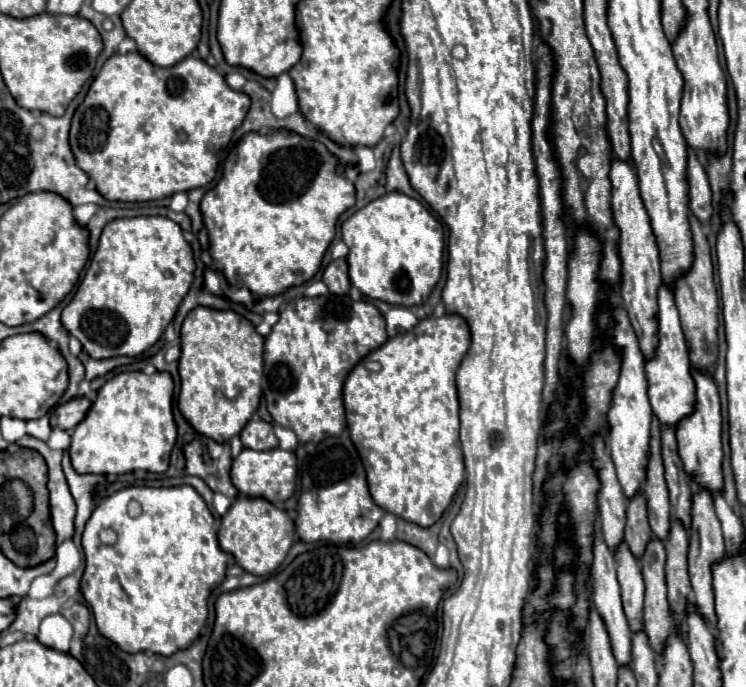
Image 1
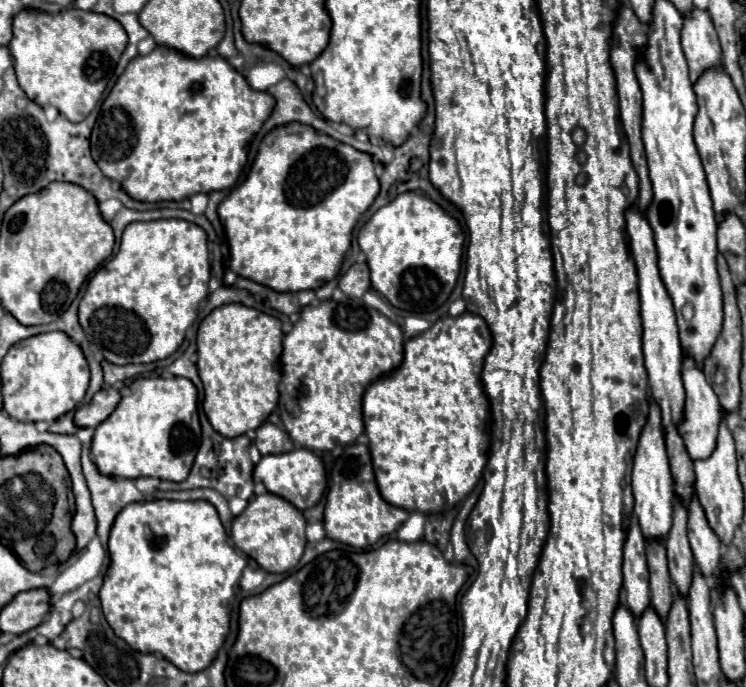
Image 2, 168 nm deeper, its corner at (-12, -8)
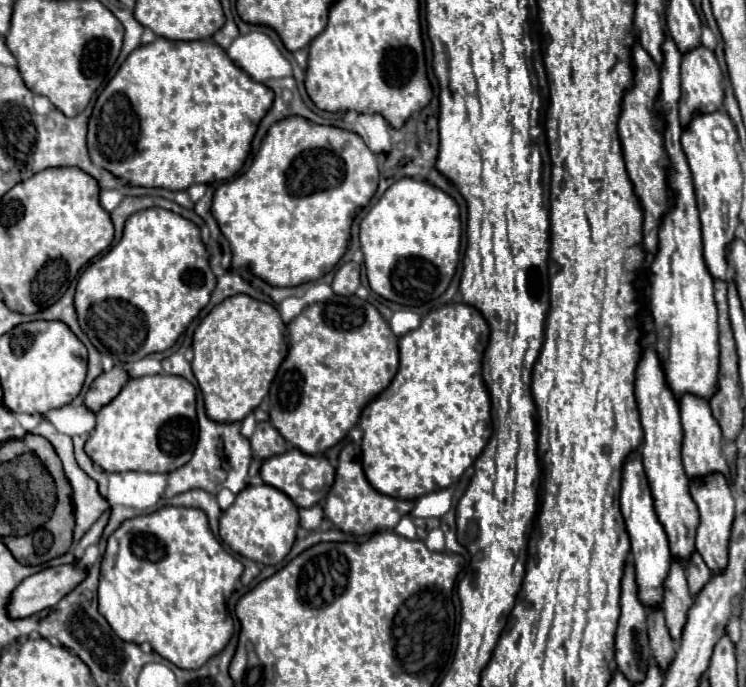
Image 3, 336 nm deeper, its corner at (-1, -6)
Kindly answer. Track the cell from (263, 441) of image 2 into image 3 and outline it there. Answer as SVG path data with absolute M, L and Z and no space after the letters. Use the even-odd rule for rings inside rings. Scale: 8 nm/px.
M257 423L257 429L251 437L251 449L255 459L267 459L279 453L287 451L287 441L281 437L281 433L271 423Z

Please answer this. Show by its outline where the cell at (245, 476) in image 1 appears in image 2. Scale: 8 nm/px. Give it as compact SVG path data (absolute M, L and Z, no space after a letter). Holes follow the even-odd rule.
M294 449L290 453L282 455L266 455L254 469L254 481L262 481L266 489L274 495L284 497L290 501L296 509L304 511L308 507L318 505L326 491L326 467L318 455L314 455L310 449Z

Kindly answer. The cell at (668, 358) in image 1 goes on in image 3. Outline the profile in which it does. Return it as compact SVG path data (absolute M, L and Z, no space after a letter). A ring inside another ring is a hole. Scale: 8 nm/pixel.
M685 393L681 397L681 423L683 423L683 467L685 473L695 479L695 477L703 477L707 473L719 471L719 473L729 473L729 467L725 463L725 457L721 453L721 427L715 421L707 399L699 397L699 395L691 395Z

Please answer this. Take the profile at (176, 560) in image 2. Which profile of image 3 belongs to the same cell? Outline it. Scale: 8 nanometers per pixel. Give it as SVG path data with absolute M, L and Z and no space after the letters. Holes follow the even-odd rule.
M165 505L165 507L161 507L161 509L157 509L149 515L139 515L139 517L133 517L129 521L123 521L121 527L107 539L107 549L105 549L105 555L103 555L103 561L101 561L101 577L99 577L99 613L107 619L111 629L123 641L131 641L131 643L137 643L137 645L149 643L155 653L159 653L163 659L171 661L179 669L198 669L209 657L217 655L233 635L233 621L229 621L225 601L233 593L233 587L235 587L241 573L243 573L243 565L233 555L229 555L223 549L223 545L213 537L211 529L209 529L209 521L207 521L205 513L201 513L201 509Z

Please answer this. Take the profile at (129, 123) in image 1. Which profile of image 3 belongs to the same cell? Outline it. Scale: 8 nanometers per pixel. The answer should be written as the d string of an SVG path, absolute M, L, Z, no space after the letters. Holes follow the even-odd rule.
M157 37L153 43L137 47L125 59L125 63L119 67L117 75L99 93L99 97L95 101L95 107L93 107L93 115L89 119L89 131L87 131L89 157L93 161L93 165L107 169L109 173L113 173L119 179L125 179L133 187L163 187L163 189L177 191L177 189L189 189L191 185L197 185L197 183L209 185L209 183L217 183L217 181L227 181L227 179L231 179L243 167L245 157L249 155L251 139L253 139L253 135L257 131L257 125L263 119L263 115L267 113L267 109L271 107L271 103L273 103L273 91L269 87L265 87L263 83L253 81L213 41L191 41L191 43L183 43L183 41L169 41L169 39Z

